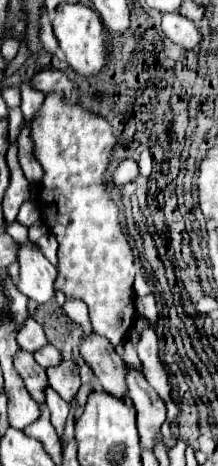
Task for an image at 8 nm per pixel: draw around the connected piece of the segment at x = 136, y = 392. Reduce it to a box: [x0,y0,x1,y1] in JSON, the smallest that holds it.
[126,366,166,450]

